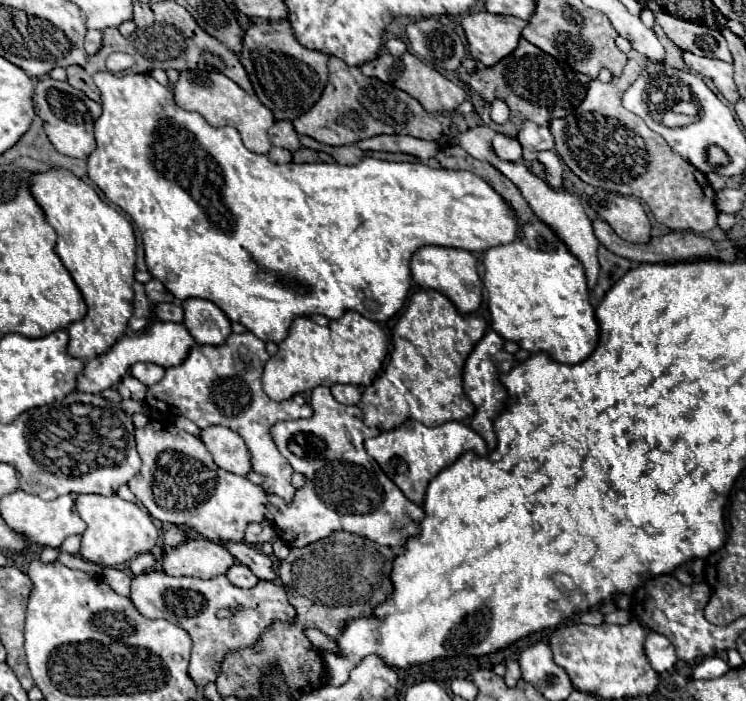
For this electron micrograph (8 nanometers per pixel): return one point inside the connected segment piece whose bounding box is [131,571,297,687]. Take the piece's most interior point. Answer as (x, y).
(191, 603)

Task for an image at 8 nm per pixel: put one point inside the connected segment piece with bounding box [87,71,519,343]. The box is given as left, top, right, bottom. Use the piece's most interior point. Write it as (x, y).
(265, 242)

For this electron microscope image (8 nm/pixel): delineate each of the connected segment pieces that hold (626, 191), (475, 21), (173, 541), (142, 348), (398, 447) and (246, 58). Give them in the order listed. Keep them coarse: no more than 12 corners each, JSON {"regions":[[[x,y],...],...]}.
{"regions":[[[643,67],[549,129],[585,183],[675,231],[717,225],[707,177],[621,105]],[[481,11],[461,25],[471,57],[495,65],[527,21]],[[167,527],[163,547],[175,547],[187,539],[179,527]],[[155,321],[89,359],[81,393],[115,387],[131,363],[181,365],[195,339],[183,323]],[[415,419],[365,439],[367,453],[415,505],[463,453],[487,457],[465,423]],[[257,21],[239,61],[275,119],[311,109],[329,55]]]}

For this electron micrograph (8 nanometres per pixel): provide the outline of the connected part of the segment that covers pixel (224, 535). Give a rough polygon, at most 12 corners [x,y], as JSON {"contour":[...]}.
{"contour":[[169,421],[135,431],[153,519],[243,541],[265,491]]}

